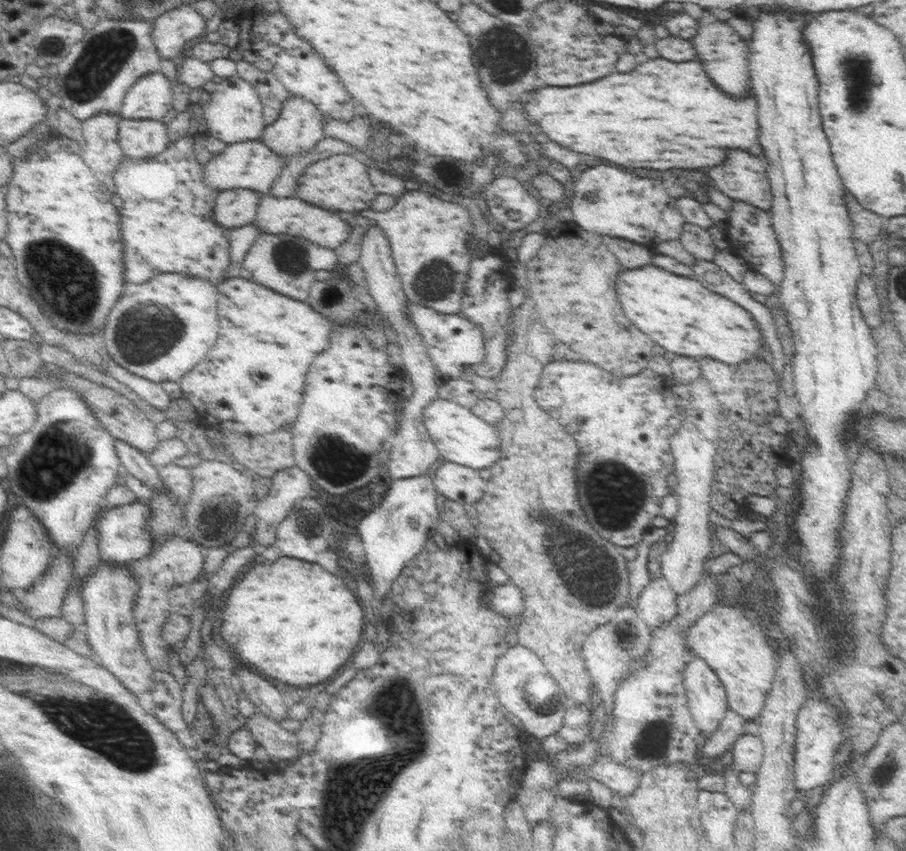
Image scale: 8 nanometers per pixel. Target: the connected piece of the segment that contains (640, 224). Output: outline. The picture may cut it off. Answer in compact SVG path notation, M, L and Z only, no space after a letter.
M604 164L580 172L580 178L574 182L572 188L570 208L574 216L572 227L580 227L585 231L594 230L608 236L620 236L640 244L650 242L653 245L654 240L658 243L678 240L683 224L686 223L676 206L676 200L668 196L660 180L638 178Z

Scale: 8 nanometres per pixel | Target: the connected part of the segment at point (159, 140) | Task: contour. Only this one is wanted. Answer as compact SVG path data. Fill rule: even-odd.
M124 119L118 125L118 140L126 156L146 158L160 154L174 137L176 125L171 119Z

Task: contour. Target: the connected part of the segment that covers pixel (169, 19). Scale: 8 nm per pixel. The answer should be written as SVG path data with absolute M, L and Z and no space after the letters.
M180 4L153 20L151 37L161 58L179 61L182 56L178 52L187 52L188 46L203 39L213 26L190 5Z

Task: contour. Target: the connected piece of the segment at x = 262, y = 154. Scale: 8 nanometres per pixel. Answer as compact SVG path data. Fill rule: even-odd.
M248 140L246 142L234 142L218 155L212 155L206 162L204 178L206 184L218 190L230 190L230 188L249 188L262 194L270 192L270 184L280 176L282 172L282 157L268 148L262 140Z

